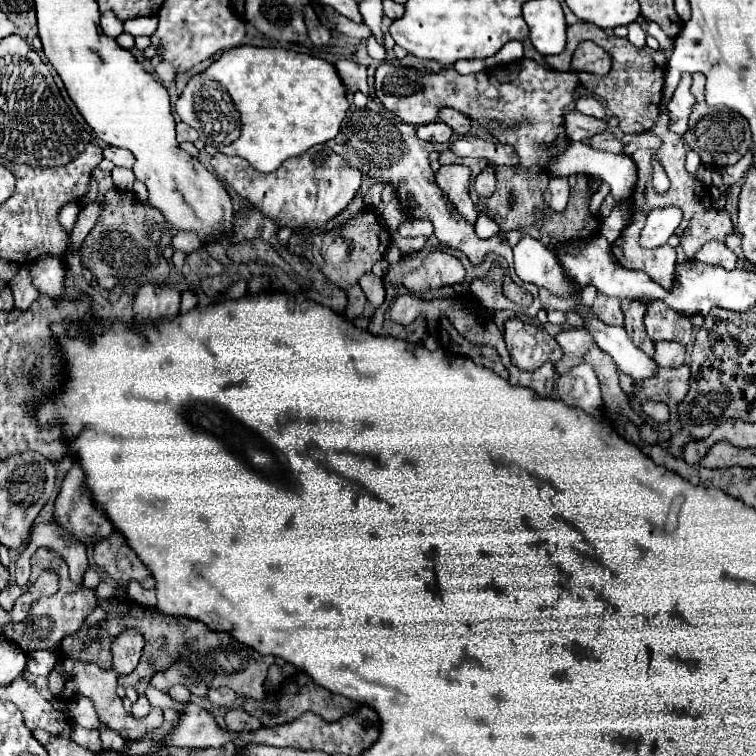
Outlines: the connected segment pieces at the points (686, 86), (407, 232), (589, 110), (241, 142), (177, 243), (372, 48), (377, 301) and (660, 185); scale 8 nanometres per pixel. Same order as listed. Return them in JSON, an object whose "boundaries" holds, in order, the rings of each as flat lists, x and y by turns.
{"boundaries":[[[684,73,678,89,674,91,674,97,668,103,668,111,670,111,668,129,674,131,676,135,684,135,688,129,688,115,694,105,694,95,690,93,690,85,692,85,692,75]],[[410,219,410,221,404,221,400,227,398,227,398,233,402,237,430,237,432,235,432,223,430,221,422,221,422,219]],[[580,97,576,101,576,109,584,115,590,115,590,117,596,117,596,119,606,119,606,111,604,111,602,103,594,97]],[[240,45,224,51,214,65,188,81,186,89,176,101,180,121,196,129,204,145,212,145,224,155,242,157,262,173,272,173,282,161,302,155,312,145,334,139,346,111,346,87,332,63,306,53,254,45]],[[176,233,172,237,172,249,174,251,182,251,182,253,192,253,194,249,198,249,202,245,202,241,198,237,194,237,192,233]],[[370,35,370,37,368,37,368,51,370,51,370,57,374,57,374,59,378,59,378,61,382,61,382,59,386,57,384,47,376,41,376,37,374,37,374,35]],[[366,273,360,277,360,287,374,307,380,307,384,303,384,287,380,277,376,277,374,273]],[[654,159,652,161,652,167,653,167,653,179,652,183,654,186,654,189,658,193,664,193,666,192,670,187,670,181,667,177,666,172,664,171,662,165,657,159]]]}

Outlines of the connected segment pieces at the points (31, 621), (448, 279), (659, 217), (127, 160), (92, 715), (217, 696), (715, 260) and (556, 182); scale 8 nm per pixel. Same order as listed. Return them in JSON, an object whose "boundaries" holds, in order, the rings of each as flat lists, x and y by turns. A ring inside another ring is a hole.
{"boundaries":[[[50,595,50,597,42,597,38,601,32,603,28,619,24,619,22,623,8,623,4,625,4,635,8,639,12,639,14,643,18,643,26,653,36,651,36,649,58,649,60,641,66,635,74,635,82,621,86,619,90,611,78,611,78,609,66,609,60,601,60,595]],[[432,251,416,271,404,277,404,287,410,293,422,293,444,285,462,283,465,275,466,270,456,257,446,251]],[[674,205,652,209,646,215,646,225,640,233,640,245,646,249,666,245,666,241,670,239,670,235,674,235,680,221,682,221,682,211]],[[106,147,104,157,110,159,116,167,134,167,136,161,128,149,120,149,120,147]],[[78,695,70,701,70,713,72,713,72,719,74,723,86,727,86,729,98,729,100,727,100,721,98,721,98,715,94,711,94,703,84,697,84,695]],[[220,687,220,689,208,689,208,699,220,707,228,707,236,701,236,693,230,691,228,687]],[[710,241,704,247,700,247,700,251,696,253,696,261,720,265,720,267,734,267,738,257,722,241]],[[550,177,550,183,544,191,544,199,554,211,562,211,566,207,568,195,570,195,568,179,566,177]]]}

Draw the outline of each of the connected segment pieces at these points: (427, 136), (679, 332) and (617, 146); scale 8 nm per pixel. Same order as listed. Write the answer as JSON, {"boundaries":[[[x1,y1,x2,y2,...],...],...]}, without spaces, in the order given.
{"boundaries":[[[434,121,430,125,420,125,416,129,416,135,418,139,422,141,430,141,430,143,446,143,452,139,452,129,442,123,442,121]],[[664,301,648,303,644,315,644,327,652,341,668,339,686,345,692,335,692,323,686,315,670,309]],[[610,117,610,119,608,119,608,127,606,127,606,131,594,135,594,137,590,139,590,145,596,147,596,149,604,149,604,151,620,153,620,151,622,151,622,143,620,143,620,139,618,139,616,133,614,133,616,129,618,129,618,119,616,119,616,117]]]}

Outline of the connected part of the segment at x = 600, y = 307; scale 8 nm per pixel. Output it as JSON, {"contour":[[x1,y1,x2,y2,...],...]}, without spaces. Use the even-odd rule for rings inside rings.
{"contour":[[598,293,592,309,594,309,596,315,600,315,600,319,604,319,604,323,608,323,608,325,624,325,624,315,622,315,618,299]]}

